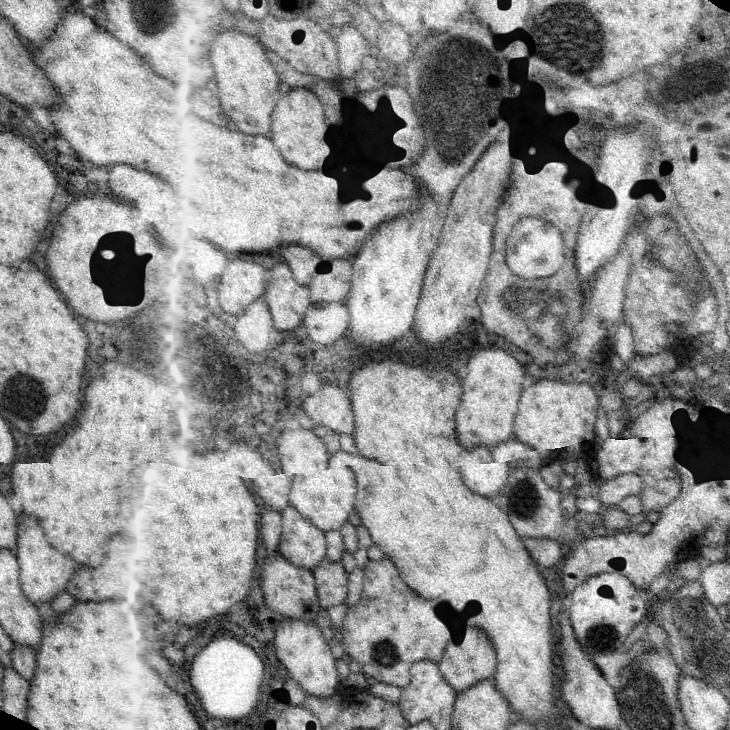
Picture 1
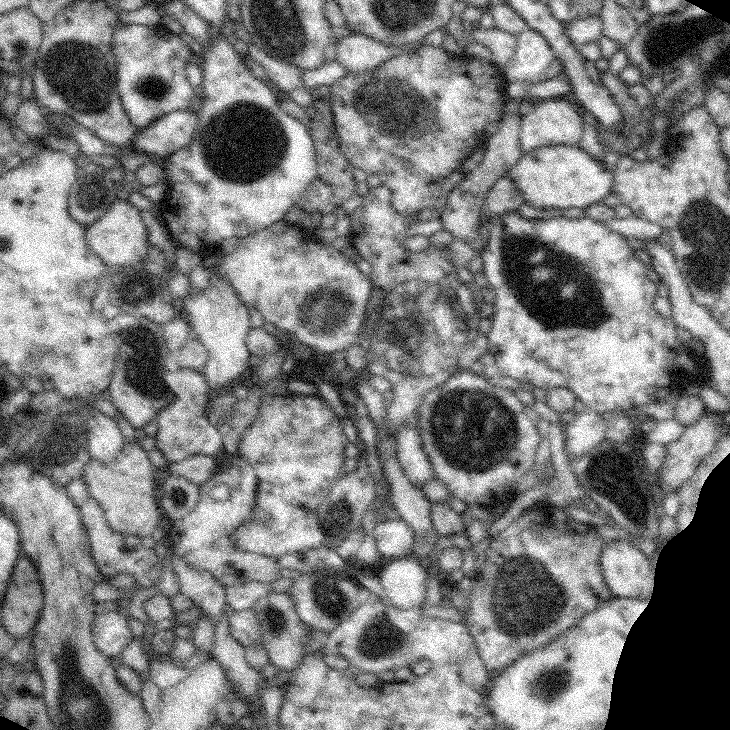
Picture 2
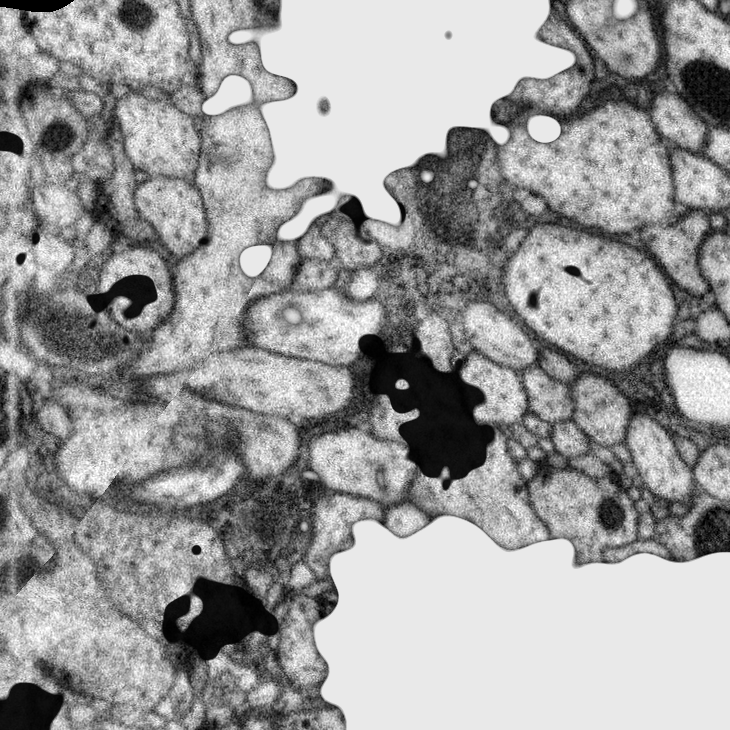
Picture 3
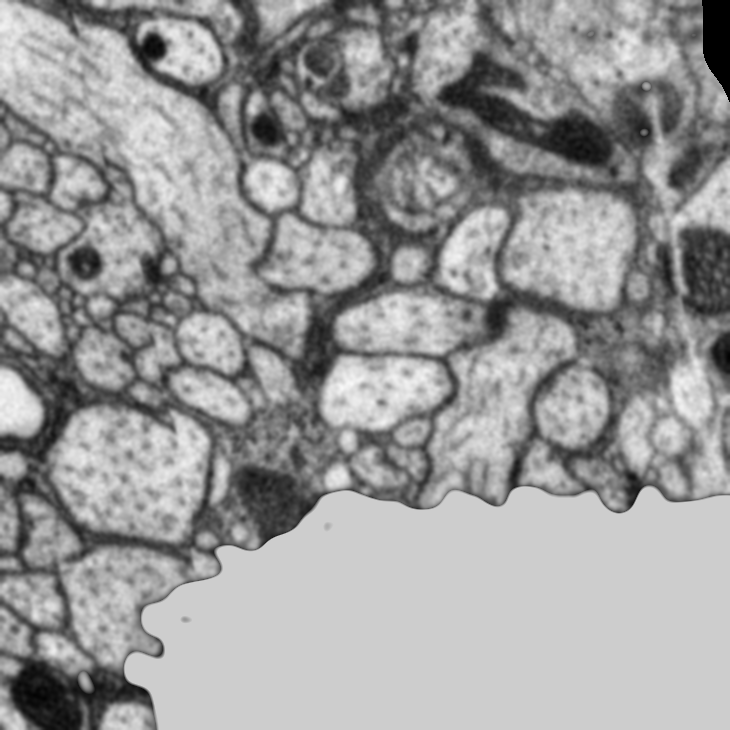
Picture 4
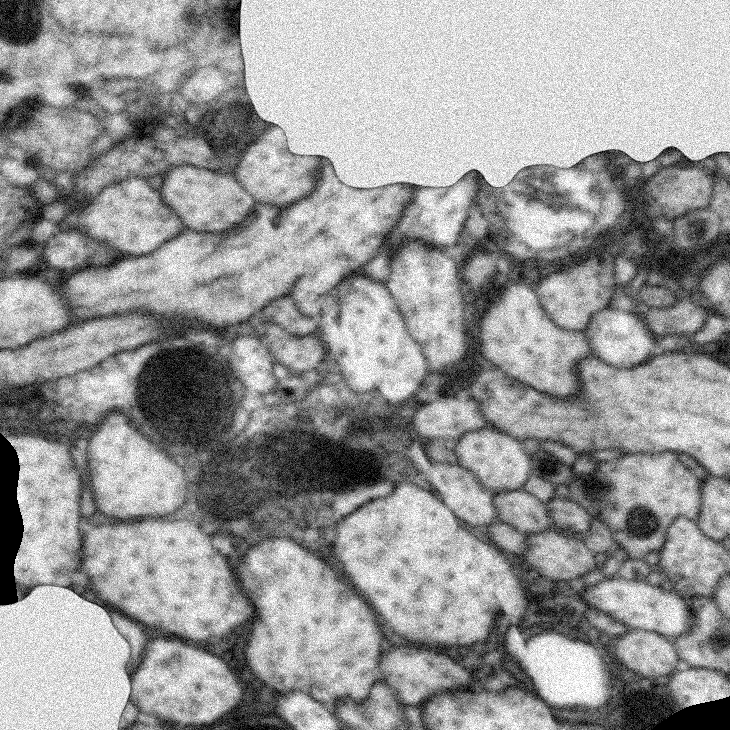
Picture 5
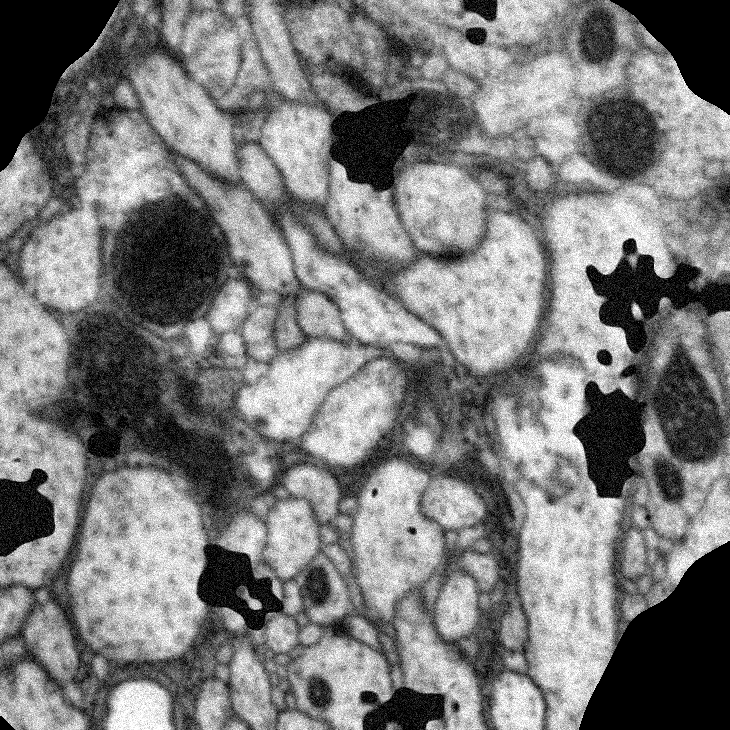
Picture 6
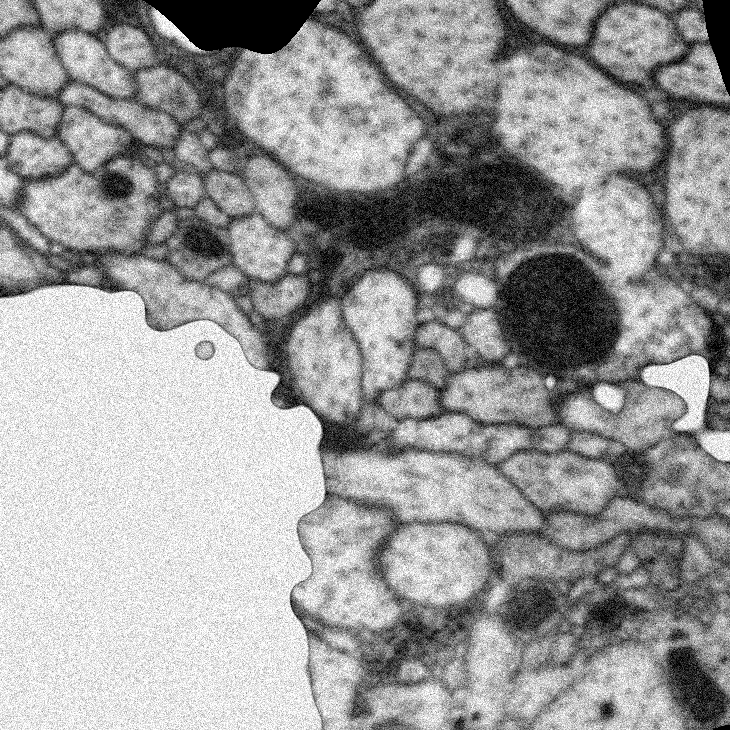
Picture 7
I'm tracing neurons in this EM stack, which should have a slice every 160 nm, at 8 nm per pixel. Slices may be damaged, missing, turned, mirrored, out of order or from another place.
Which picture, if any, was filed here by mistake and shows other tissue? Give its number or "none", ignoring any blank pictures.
2

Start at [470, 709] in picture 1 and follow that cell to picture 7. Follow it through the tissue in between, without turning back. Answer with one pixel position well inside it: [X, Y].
[14, 108]

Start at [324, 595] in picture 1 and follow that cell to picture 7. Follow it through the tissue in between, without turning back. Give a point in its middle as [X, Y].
[185, 189]

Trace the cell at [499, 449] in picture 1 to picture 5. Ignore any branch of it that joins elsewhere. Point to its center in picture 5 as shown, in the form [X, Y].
[623, 341]

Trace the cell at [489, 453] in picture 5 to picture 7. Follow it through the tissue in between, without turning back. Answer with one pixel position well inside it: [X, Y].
[260, 250]

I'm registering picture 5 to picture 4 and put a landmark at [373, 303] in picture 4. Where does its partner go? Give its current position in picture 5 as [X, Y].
[452, 299]

